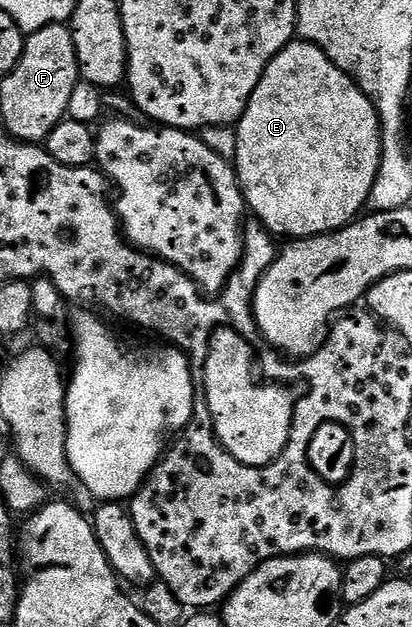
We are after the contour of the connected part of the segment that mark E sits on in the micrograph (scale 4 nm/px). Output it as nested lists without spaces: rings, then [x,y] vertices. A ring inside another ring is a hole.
[[[293,40],[267,65],[242,118],[237,123],[235,134],[236,156],[233,165],[239,176],[239,188],[243,191],[244,203],[249,207],[250,213],[252,210],[255,213],[252,215],[262,222],[272,235],[288,234],[286,236],[288,239],[298,240],[316,238],[318,234],[332,234],[343,226],[350,226],[360,217],[359,209],[367,206],[373,180],[379,171],[379,158],[383,155],[383,133],[379,131],[379,114],[373,108],[371,101],[363,95],[359,85],[348,74],[341,72],[341,68],[334,66],[329,56],[325,56],[325,52],[312,42]]]

